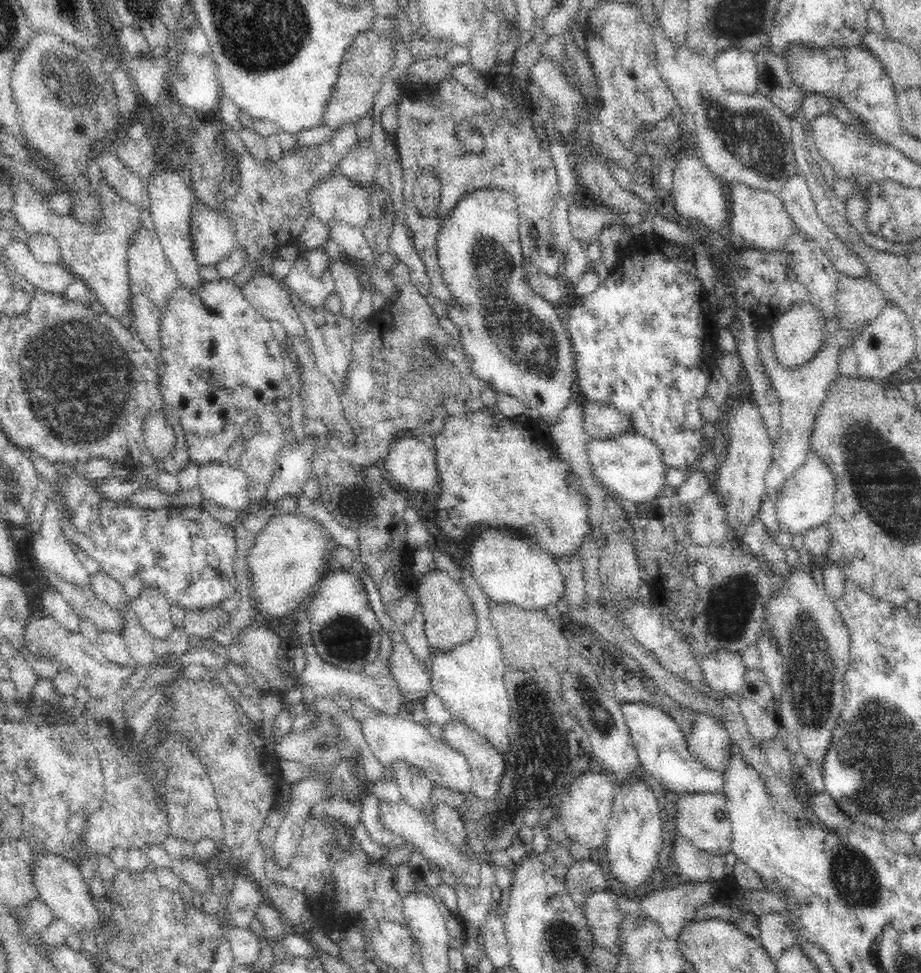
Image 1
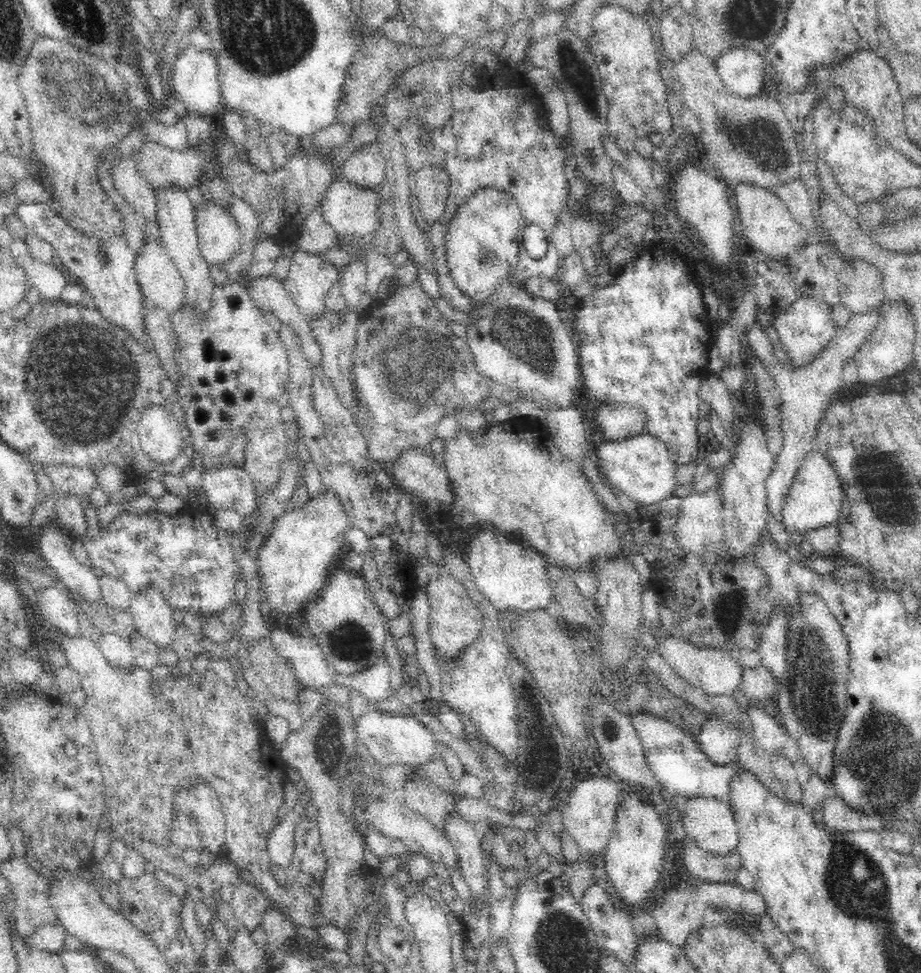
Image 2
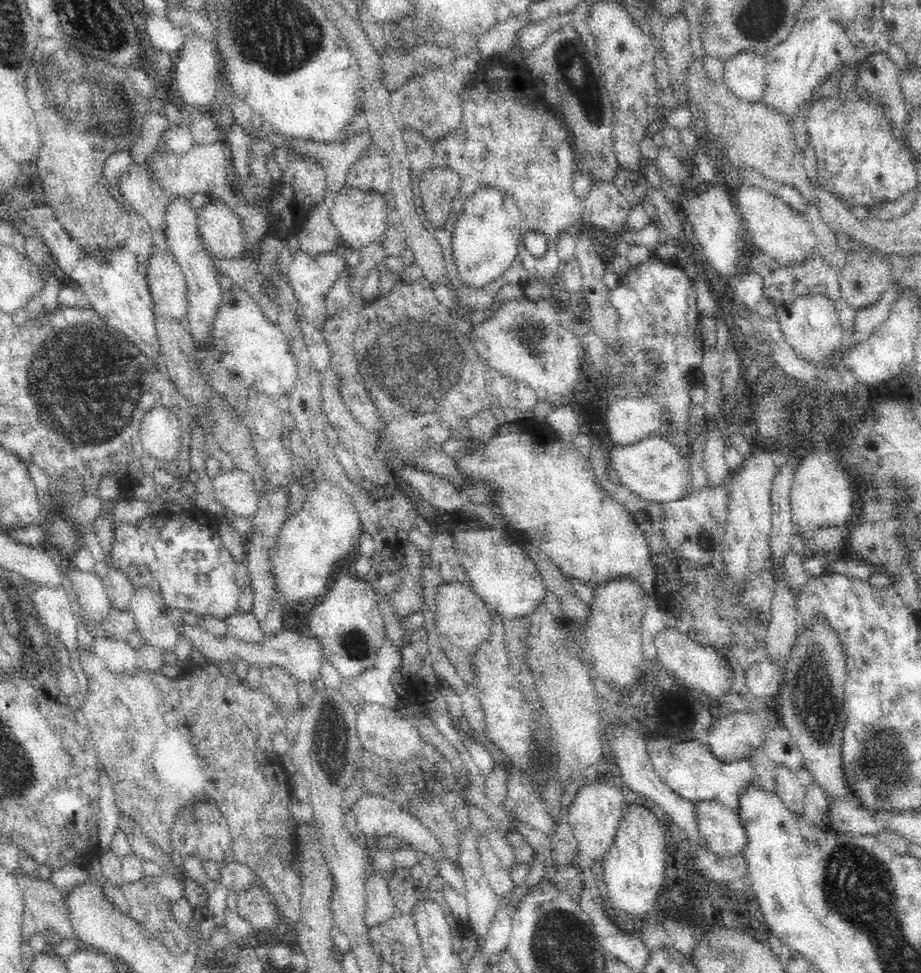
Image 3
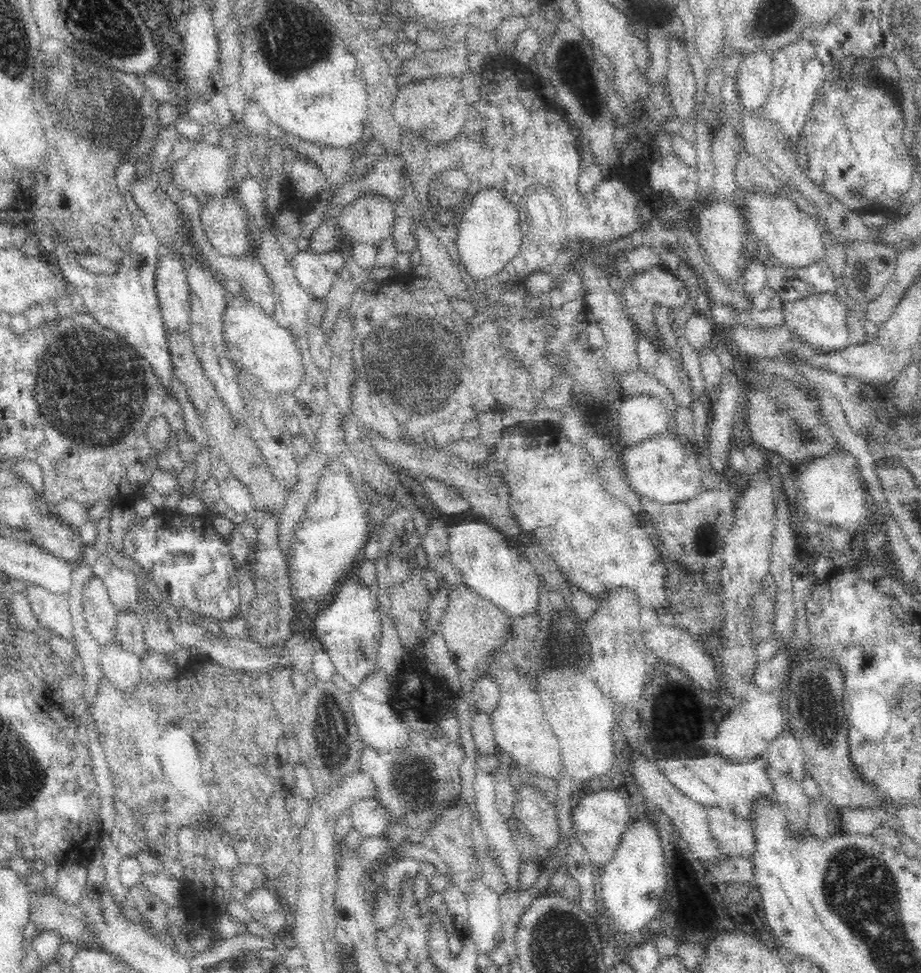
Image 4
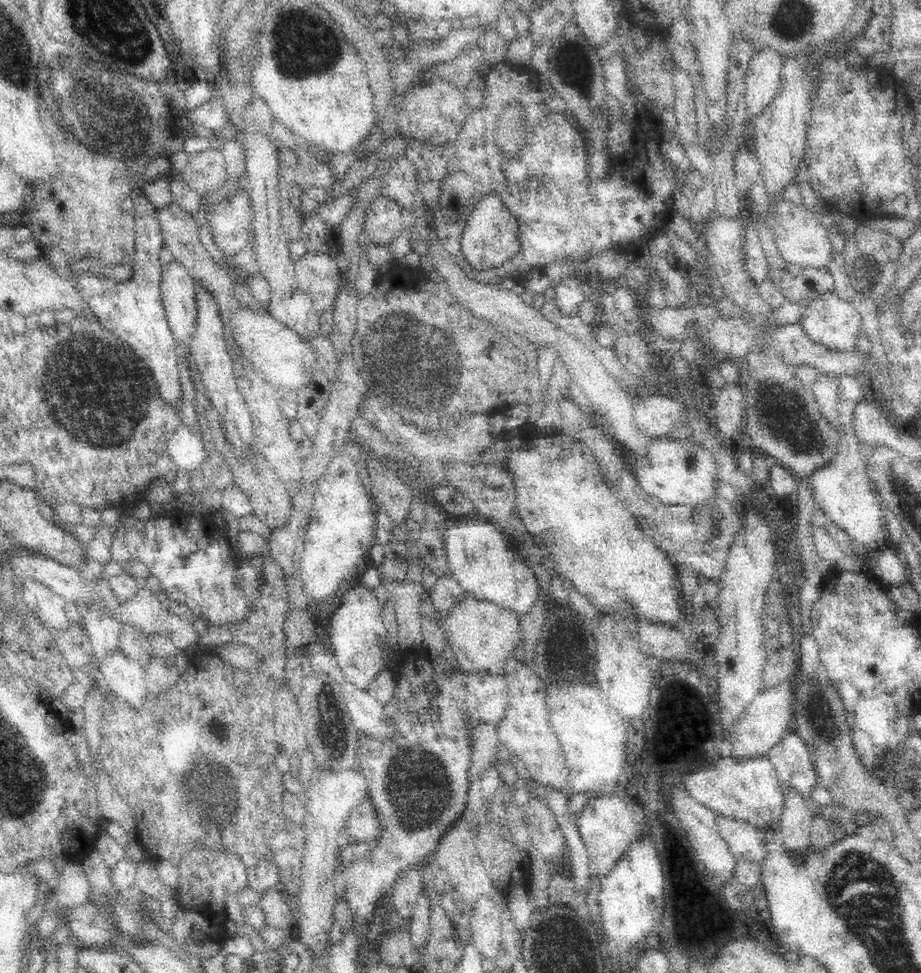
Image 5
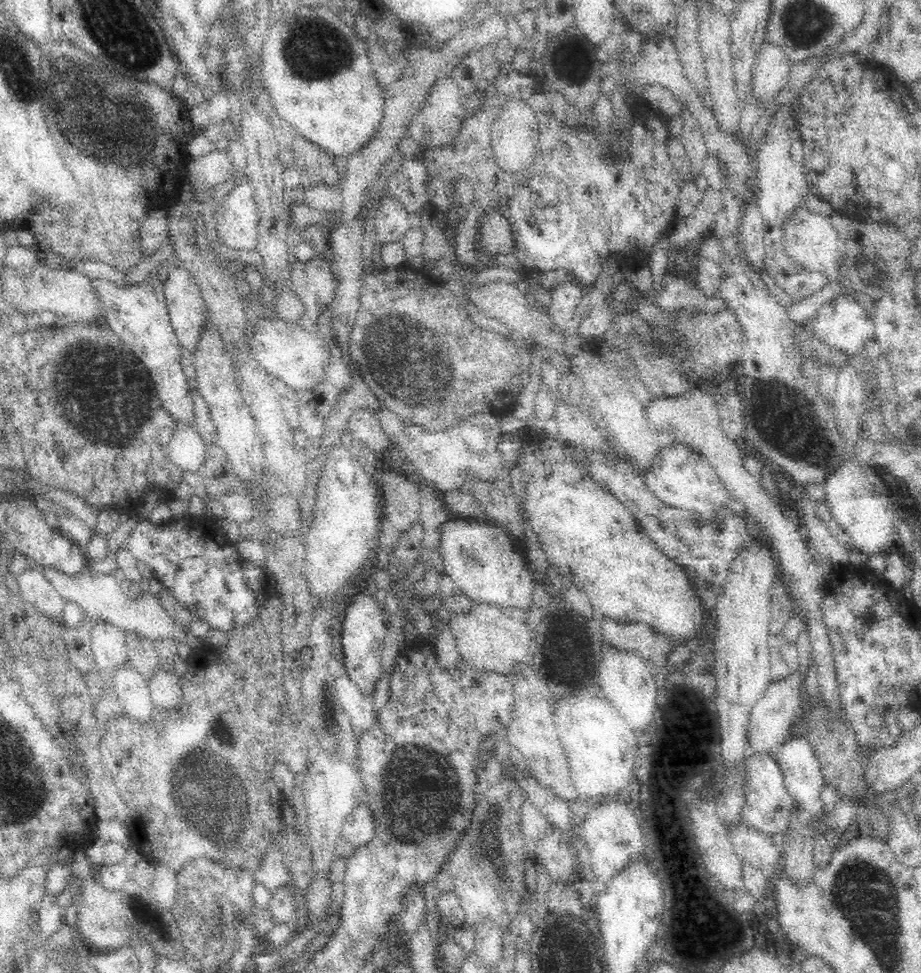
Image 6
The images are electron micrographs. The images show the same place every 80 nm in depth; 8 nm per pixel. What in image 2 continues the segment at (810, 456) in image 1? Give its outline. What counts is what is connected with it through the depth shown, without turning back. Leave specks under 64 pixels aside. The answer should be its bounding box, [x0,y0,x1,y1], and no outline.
[783,450,844,535]

